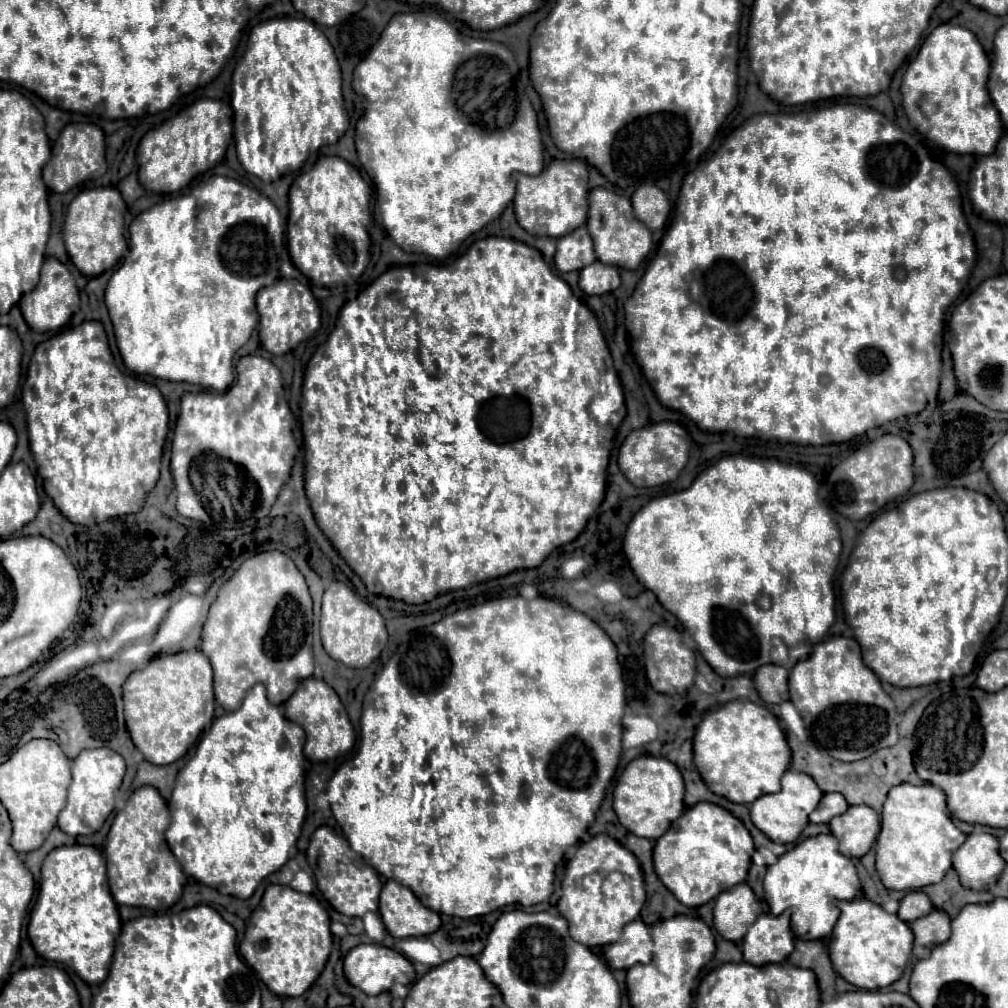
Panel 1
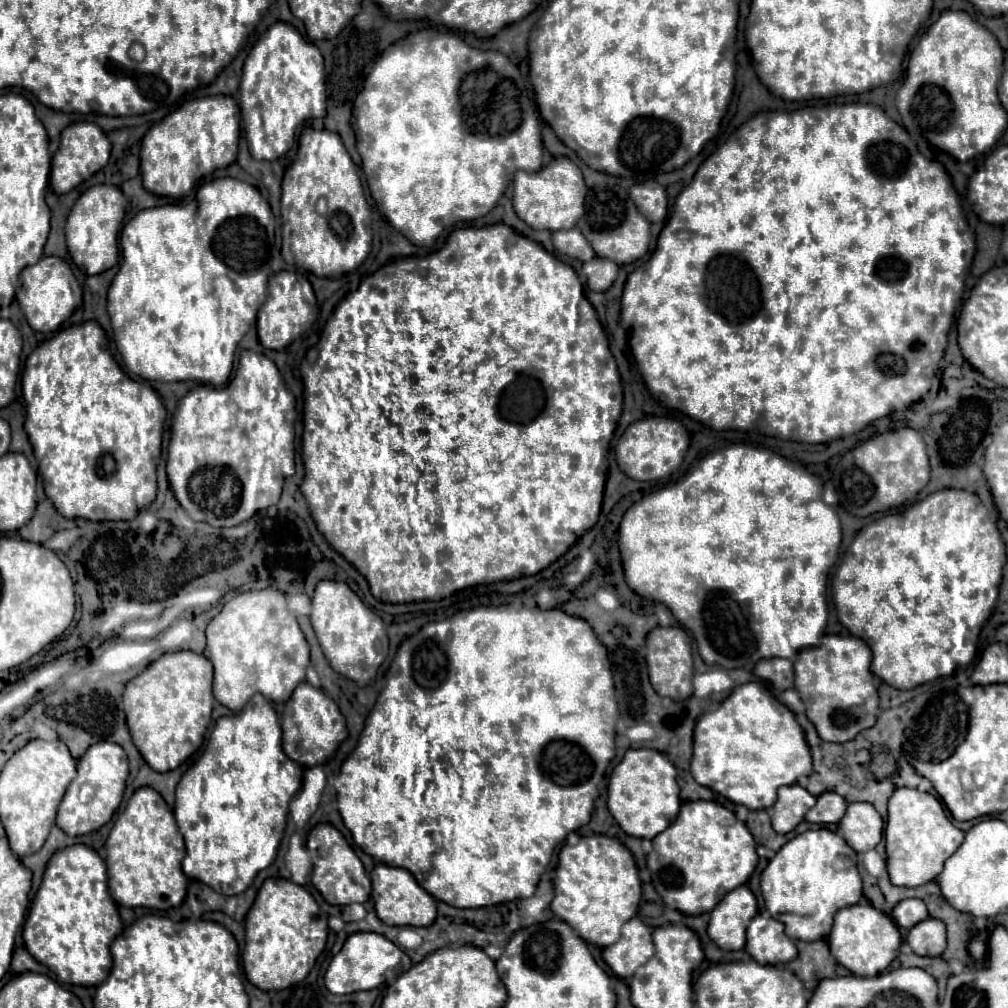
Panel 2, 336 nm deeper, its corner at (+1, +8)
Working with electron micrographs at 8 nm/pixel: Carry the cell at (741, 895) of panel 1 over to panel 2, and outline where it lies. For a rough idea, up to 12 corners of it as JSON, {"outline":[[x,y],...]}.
{"outline":[[747,885],[711,911],[707,933],[721,949],[743,949],[757,899]]}

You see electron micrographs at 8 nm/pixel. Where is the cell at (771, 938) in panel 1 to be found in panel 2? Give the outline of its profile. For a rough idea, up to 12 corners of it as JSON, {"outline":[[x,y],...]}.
{"outline":[[759,913],[745,951],[761,965],[797,957],[783,923]]}

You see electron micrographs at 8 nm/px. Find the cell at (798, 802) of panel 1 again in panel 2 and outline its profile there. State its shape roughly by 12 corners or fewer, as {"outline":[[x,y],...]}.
{"outline":[[797,783],[779,789],[771,817],[779,835],[793,831],[815,797]]}

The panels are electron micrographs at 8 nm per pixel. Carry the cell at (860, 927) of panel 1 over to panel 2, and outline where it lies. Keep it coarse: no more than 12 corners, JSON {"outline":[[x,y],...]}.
{"outline":[[871,903],[835,913],[829,947],[859,977],[897,957],[899,927]]}

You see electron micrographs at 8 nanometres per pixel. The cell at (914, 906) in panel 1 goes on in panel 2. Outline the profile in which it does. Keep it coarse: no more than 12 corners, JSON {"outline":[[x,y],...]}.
{"outline":[[903,899],[891,911],[895,923],[911,929],[927,919],[919,899]]}

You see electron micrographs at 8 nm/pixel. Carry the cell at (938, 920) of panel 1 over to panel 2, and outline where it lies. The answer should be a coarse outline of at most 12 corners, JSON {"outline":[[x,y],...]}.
{"outline":[[925,919],[907,931],[917,955],[945,951],[945,925]]}

